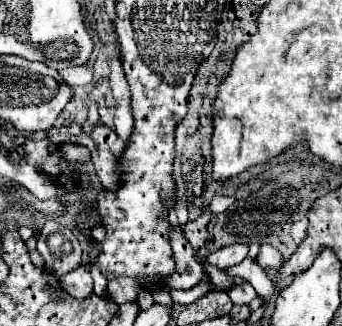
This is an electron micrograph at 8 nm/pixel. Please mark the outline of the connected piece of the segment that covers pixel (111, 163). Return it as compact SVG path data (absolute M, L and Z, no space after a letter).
M96 126L90 134L80 134L78 142L84 144L90 150L94 172L104 184L104 188L116 192L120 182L116 170L116 162L124 152L126 142L122 142L112 128L108 126Z

